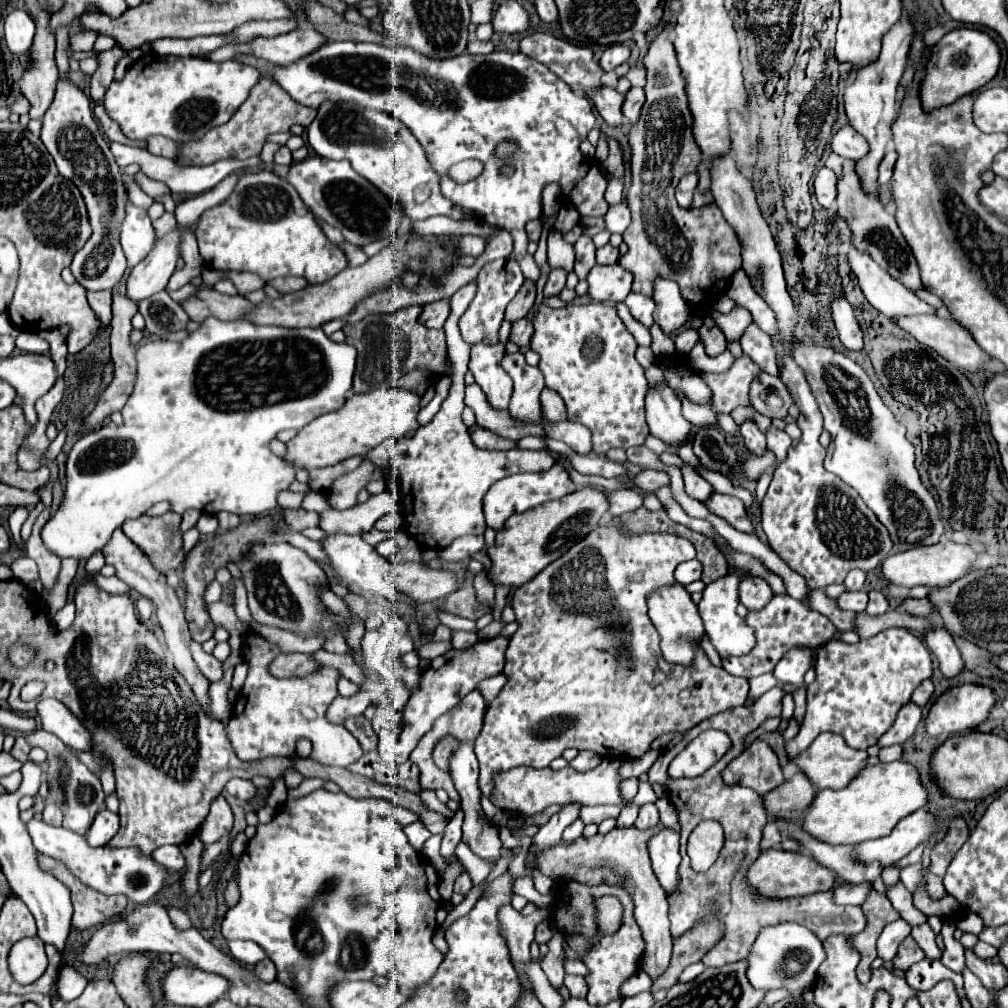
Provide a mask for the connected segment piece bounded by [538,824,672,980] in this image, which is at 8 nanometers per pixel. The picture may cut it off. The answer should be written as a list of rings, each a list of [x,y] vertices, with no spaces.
[[[662,824],[656,830],[638,830],[638,828],[614,828],[606,836],[592,836],[592,838],[578,838],[574,844],[560,842],[556,848],[544,852],[538,858],[538,870],[552,878],[554,882],[582,882],[588,886],[610,884],[622,886],[632,902],[634,902],[634,920],[642,930],[642,938],[646,942],[646,950],[642,956],[642,970],[652,978],[660,978],[670,966],[672,960],[672,936],[670,936],[670,922],[668,922],[668,902],[666,892],[660,888],[652,868],[650,868],[650,854],[648,854],[648,840],[662,830]]]

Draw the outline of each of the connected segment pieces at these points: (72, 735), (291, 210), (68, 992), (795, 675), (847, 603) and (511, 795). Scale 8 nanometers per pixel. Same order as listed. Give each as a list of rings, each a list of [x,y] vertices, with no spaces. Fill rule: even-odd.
[[[44,698],[36,706],[36,714],[40,716],[42,728],[56,734],[66,746],[76,750],[90,750],[90,732],[62,702]]]
[[[268,170],[244,176],[228,200],[206,210],[196,240],[208,268],[254,272],[264,282],[280,276],[302,276],[308,284],[322,284],[348,268],[344,252],[324,236],[294,186]]]
[[[64,966],[60,970],[60,976],[58,976],[58,996],[62,1000],[74,1000],[82,994],[82,990],[86,988],[88,980],[74,968],[74,966]]]
[[[790,650],[784,654],[784,658],[778,662],[772,674],[780,684],[802,686],[804,674],[810,668],[810,662],[812,662],[810,650]]]
[[[866,590],[860,592],[844,592],[836,598],[836,604],[840,610],[852,610],[852,612],[864,612],[868,604]]]
[[[602,758],[600,766],[588,772],[576,772],[574,768],[566,766],[558,772],[552,768],[528,768],[528,766],[518,766],[508,772],[502,772],[494,778],[496,788],[492,792],[492,802],[502,808],[502,810],[512,810],[520,814],[536,814],[542,812],[544,808],[552,804],[570,804],[578,802],[584,806],[596,806],[596,804],[612,804],[626,808],[632,802],[624,800],[620,794],[620,767],[623,760],[619,758]]]

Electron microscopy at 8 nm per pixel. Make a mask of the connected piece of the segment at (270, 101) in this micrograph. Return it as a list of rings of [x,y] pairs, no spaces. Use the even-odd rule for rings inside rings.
[[[260,78],[260,82],[252,88],[252,92],[250,92],[248,100],[242,104],[242,108],[224,126],[212,128],[210,132],[204,134],[202,140],[196,140],[192,144],[180,144],[182,158],[178,162],[180,164],[194,162],[196,166],[204,166],[204,164],[212,164],[222,158],[244,160],[250,156],[258,156],[268,134],[288,132],[292,124],[300,124],[306,128],[314,116],[316,116],[314,108],[294,102],[274,80]]]

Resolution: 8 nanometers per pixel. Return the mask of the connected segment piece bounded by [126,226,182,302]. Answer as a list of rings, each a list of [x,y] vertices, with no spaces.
[[[176,226],[170,234],[156,238],[150,254],[130,272],[126,284],[128,286],[126,296],[140,302],[164,290],[168,278],[176,270],[178,260],[182,258],[180,242],[182,242],[182,226]]]

